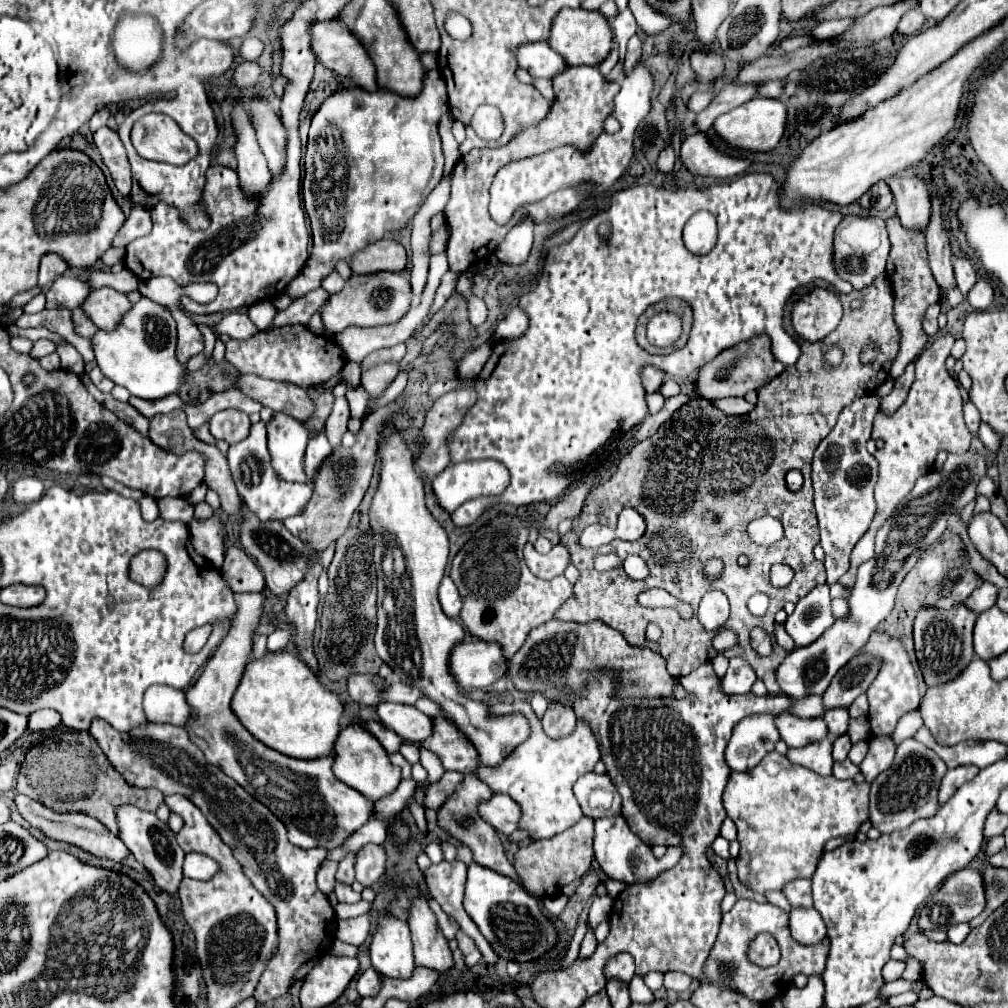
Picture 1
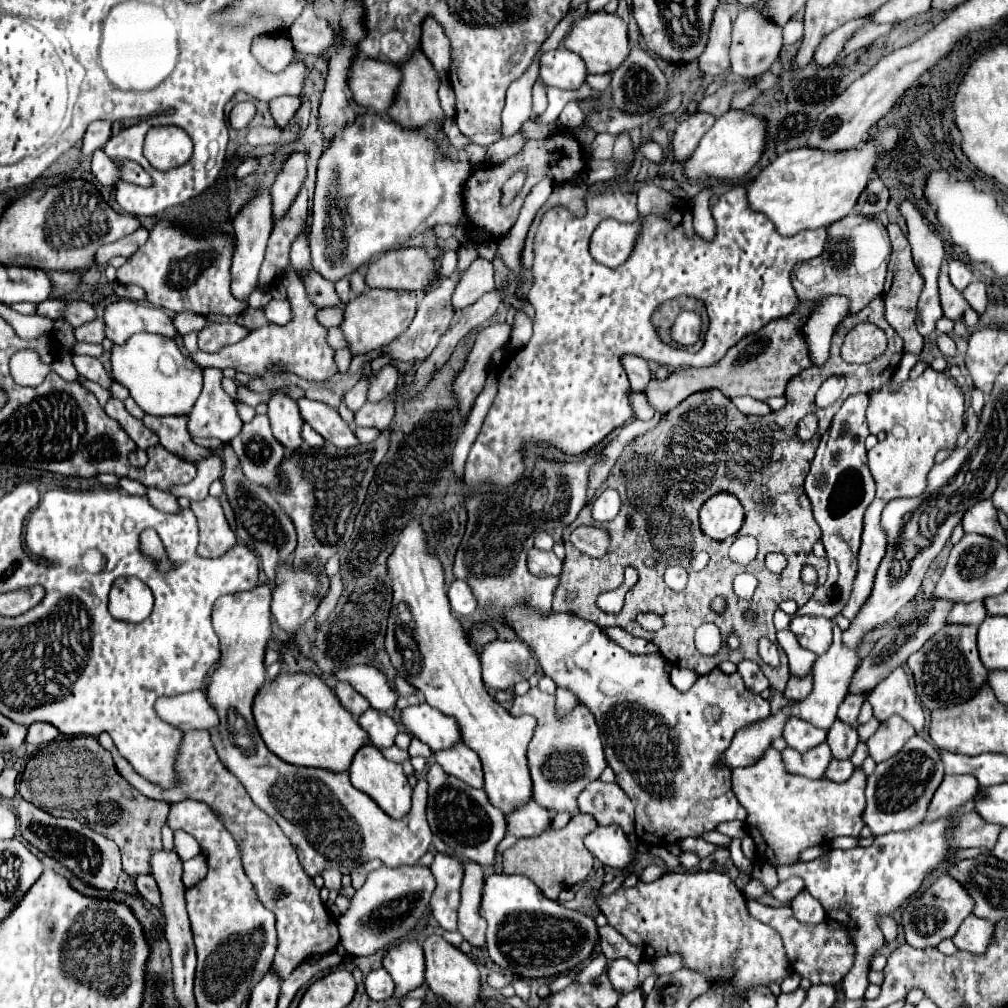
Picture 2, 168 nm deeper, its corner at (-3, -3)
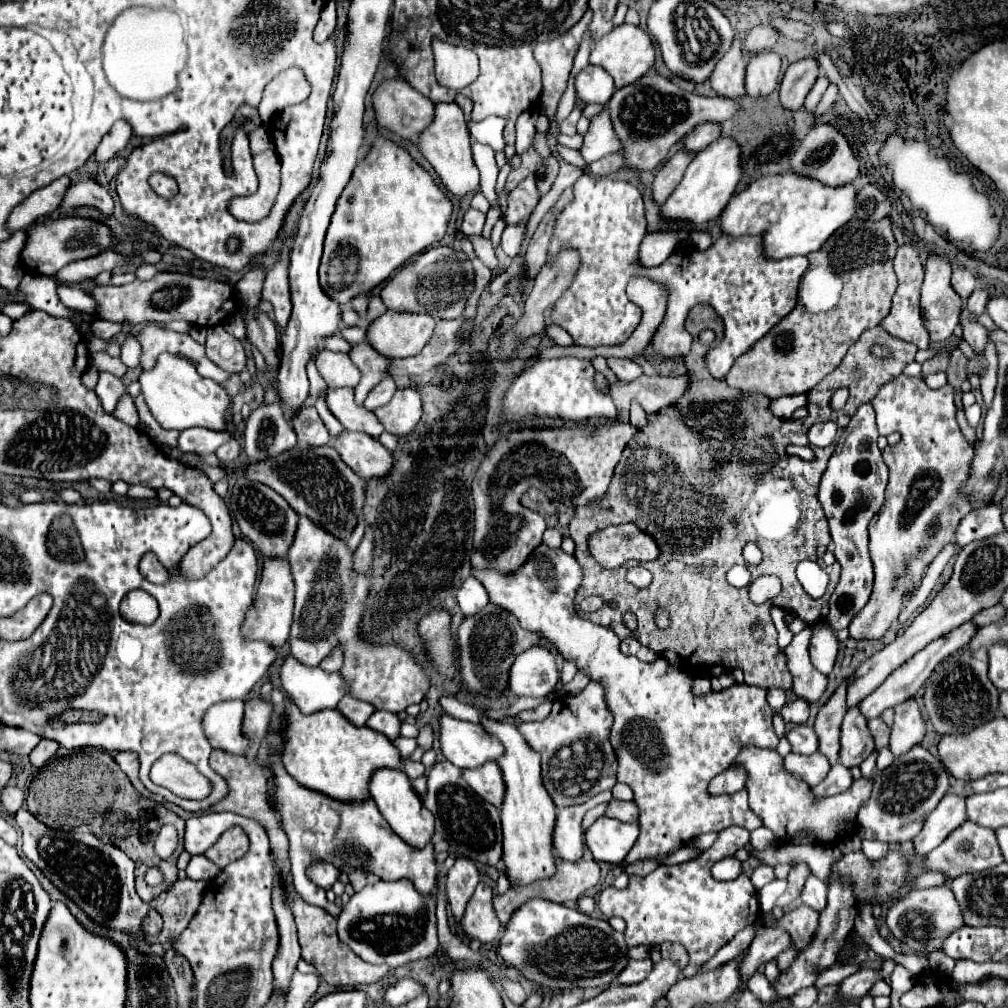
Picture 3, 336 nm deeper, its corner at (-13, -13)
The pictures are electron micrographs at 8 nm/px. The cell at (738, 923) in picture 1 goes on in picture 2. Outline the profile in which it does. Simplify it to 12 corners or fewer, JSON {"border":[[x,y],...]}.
{"border":[[747,901],[751,917],[777,929],[791,971],[839,985],[855,947],[827,919],[801,925],[789,905]]}

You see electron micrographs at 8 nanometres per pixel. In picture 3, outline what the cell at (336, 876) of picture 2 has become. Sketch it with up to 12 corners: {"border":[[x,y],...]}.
{"border":[[313,863],[307,869],[315,885],[329,889],[339,877],[331,863]]}

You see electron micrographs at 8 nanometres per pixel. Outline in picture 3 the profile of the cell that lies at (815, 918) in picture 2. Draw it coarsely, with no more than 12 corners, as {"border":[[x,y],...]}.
{"border":[[809,875],[801,901],[823,911],[827,905],[827,885]]}

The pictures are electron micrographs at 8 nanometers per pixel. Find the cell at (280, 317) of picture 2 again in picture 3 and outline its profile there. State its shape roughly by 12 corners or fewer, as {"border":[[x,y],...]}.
{"border":[[341,335],[321,341],[321,349],[349,353],[349,345]]}

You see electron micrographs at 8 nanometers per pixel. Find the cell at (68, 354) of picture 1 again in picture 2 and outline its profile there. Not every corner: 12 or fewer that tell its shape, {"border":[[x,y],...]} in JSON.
{"border":[[83,375],[77,377],[85,389],[89,389],[99,399],[101,405],[111,397],[107,389],[85,379]]}

